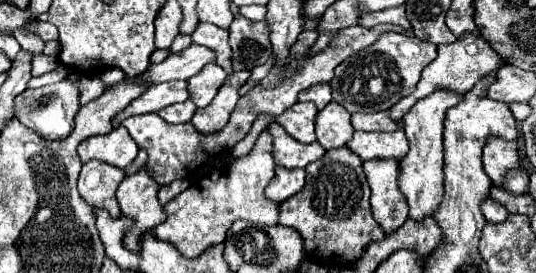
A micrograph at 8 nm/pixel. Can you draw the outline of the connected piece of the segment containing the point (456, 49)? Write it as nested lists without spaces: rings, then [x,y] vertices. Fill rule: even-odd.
[[[462,34],[454,44],[440,44],[440,46],[438,46],[438,56],[436,56],[436,60],[434,60],[432,64],[428,64],[428,66],[424,68],[422,78],[420,78],[416,90],[414,90],[410,96],[402,98],[398,104],[394,104],[394,106],[390,108],[390,114],[392,114],[392,118],[400,120],[400,118],[412,108],[412,104],[414,104],[416,100],[428,96],[432,90],[436,90],[436,86],[438,86],[438,88],[448,88],[448,90],[454,90],[454,92],[460,92],[460,94],[466,94],[476,82],[480,82],[482,76],[500,70],[502,64],[504,64],[504,60],[502,60],[502,58],[498,56],[498,52],[490,46],[490,42],[486,42],[482,36]]]

